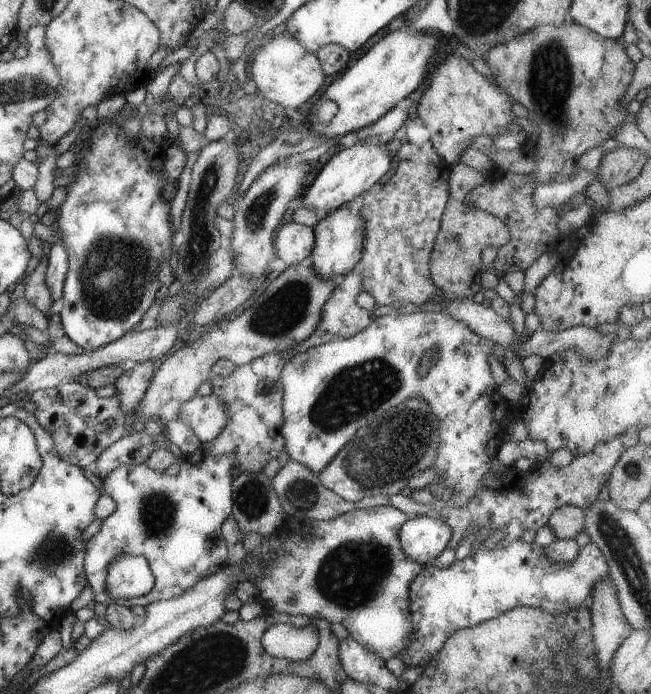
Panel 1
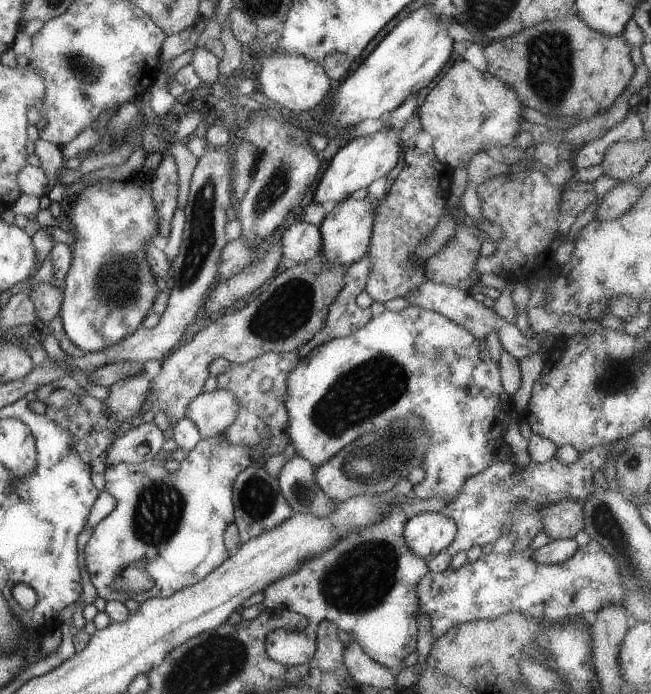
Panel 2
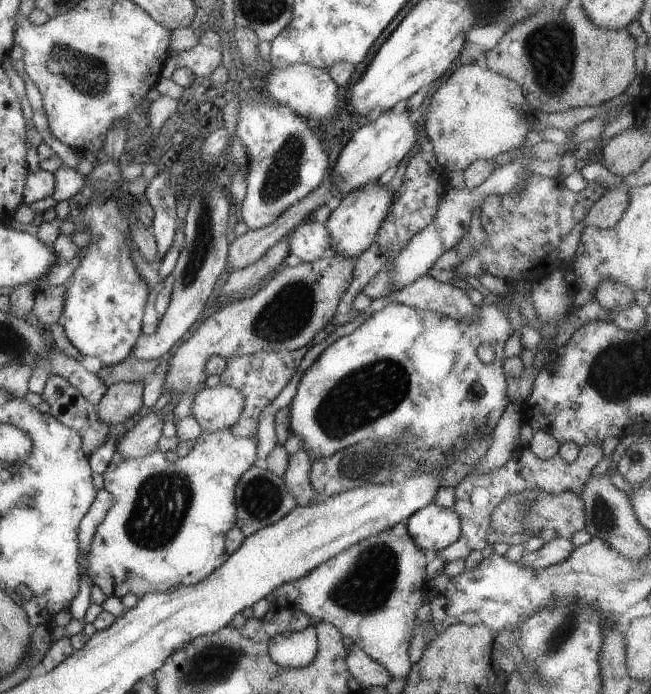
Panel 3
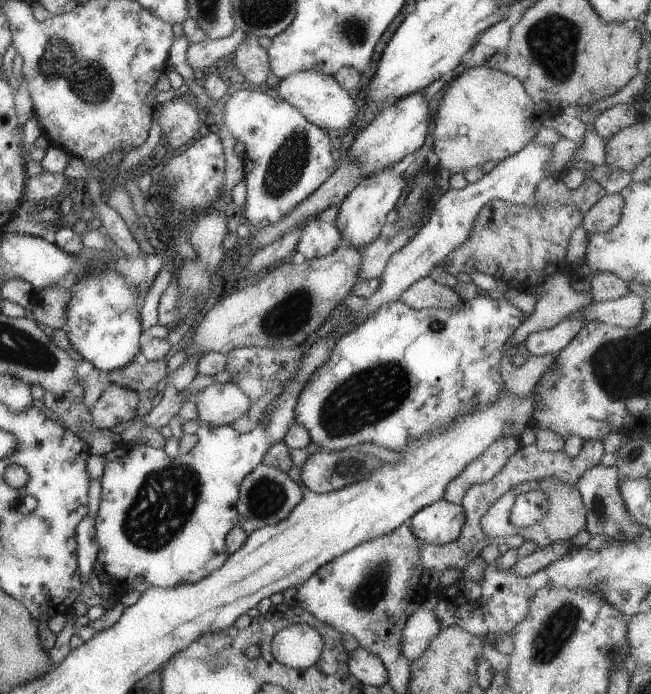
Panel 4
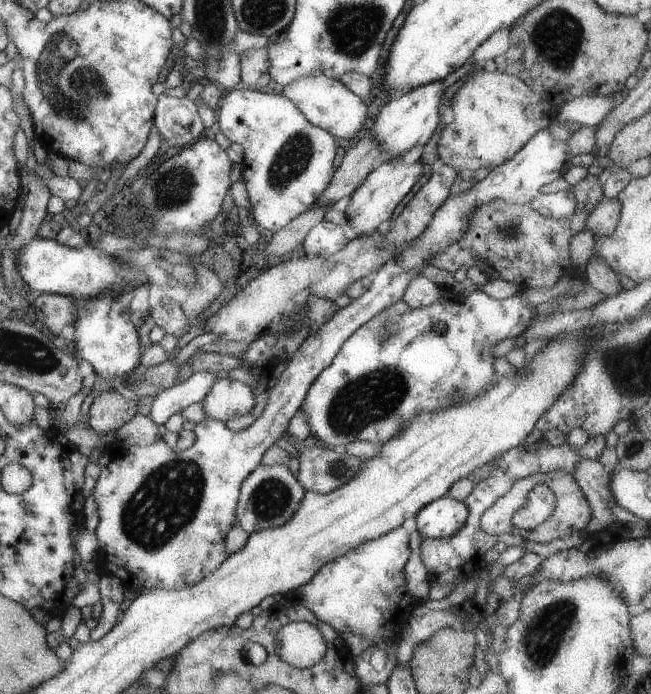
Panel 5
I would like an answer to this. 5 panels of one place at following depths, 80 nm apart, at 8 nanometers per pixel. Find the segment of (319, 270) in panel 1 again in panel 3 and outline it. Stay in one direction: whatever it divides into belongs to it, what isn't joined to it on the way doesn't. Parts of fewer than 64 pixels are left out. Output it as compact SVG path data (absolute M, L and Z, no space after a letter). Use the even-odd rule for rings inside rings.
M378 181L367 185L342 196L326 220L325 225L331 238L330 253L354 261L361 254L364 254L375 241L378 228L388 214L394 194L389 192L387 187L384 189L379 186Z

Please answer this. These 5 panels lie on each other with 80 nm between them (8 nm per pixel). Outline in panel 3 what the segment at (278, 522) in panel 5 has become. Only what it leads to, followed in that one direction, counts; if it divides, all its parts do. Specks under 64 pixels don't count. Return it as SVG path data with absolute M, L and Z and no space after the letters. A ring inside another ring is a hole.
M263 464L252 465L241 476L235 488L236 526L240 528L245 537L249 537L262 527L266 527L284 515L287 515L295 506L293 499L286 488L282 477L272 474Z

